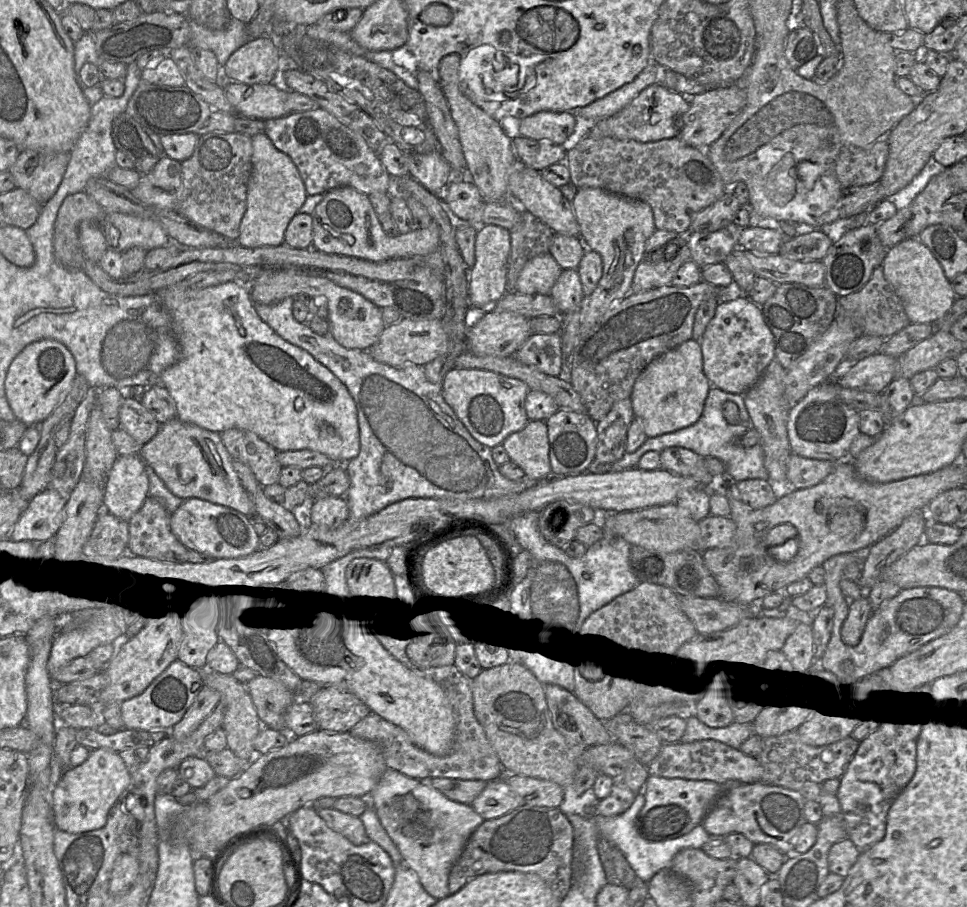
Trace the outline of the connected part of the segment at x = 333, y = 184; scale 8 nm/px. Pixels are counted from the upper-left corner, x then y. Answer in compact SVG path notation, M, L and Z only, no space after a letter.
M323 108L264 121L264 133L279 151L293 160L308 195L326 194L338 187L352 187L366 195L383 193L392 196L394 193L393 178L378 155L359 134Z

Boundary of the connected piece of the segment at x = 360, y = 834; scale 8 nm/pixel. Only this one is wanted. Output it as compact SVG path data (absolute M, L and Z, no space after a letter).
M323 808L317 812L330 828L343 835L354 845L362 845L370 841L360 817L335 808Z

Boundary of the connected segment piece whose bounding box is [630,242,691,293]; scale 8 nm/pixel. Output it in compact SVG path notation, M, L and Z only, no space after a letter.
M686 242L670 260L664 260L659 263L643 260L635 271L630 293L641 293L672 285L672 279L679 268L689 260L691 260L691 254Z

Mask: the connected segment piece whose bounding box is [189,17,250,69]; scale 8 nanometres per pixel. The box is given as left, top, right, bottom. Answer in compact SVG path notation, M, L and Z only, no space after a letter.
M232 17L226 28L213 30L190 20L189 46L214 52L222 69L231 54L250 40L248 39L247 25Z

